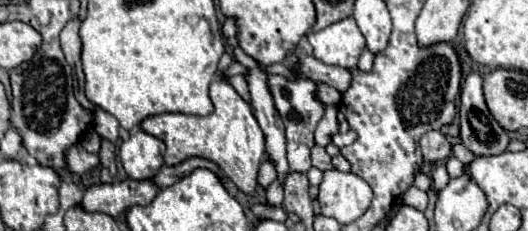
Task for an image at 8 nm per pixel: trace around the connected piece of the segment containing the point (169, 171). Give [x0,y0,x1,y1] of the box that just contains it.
[153,158,225,188]

